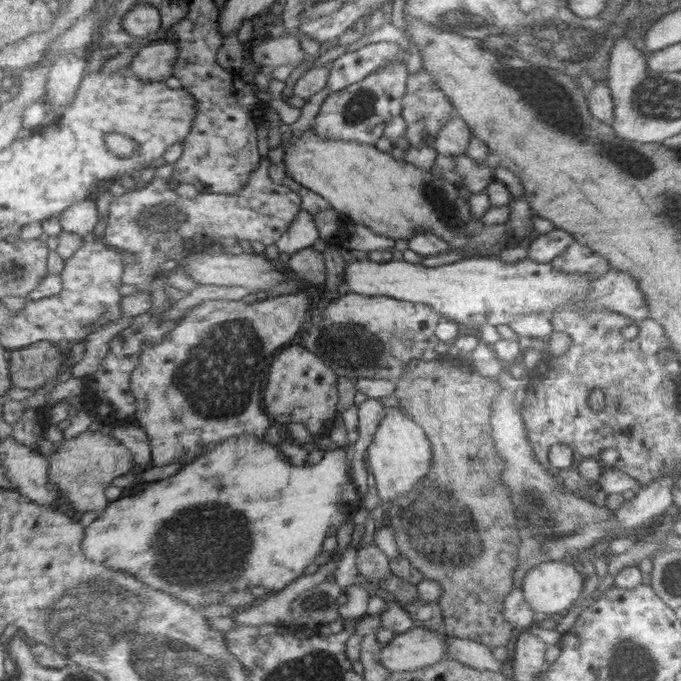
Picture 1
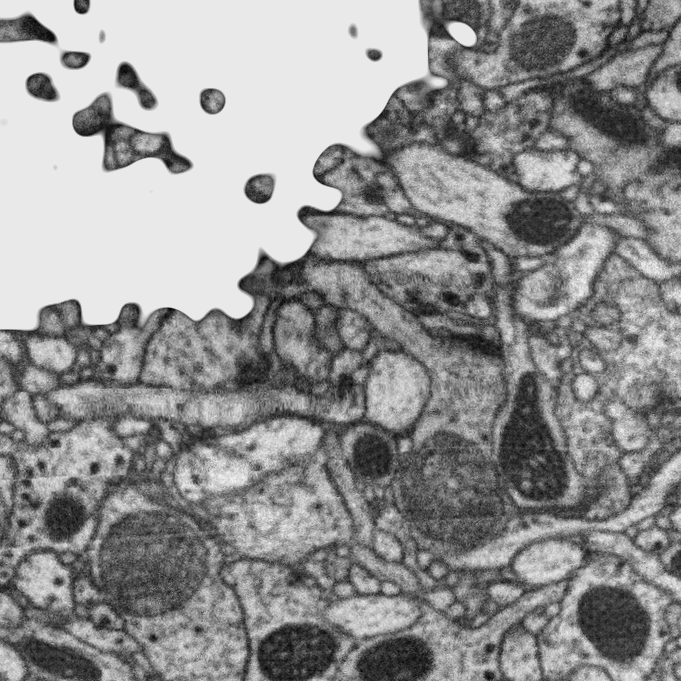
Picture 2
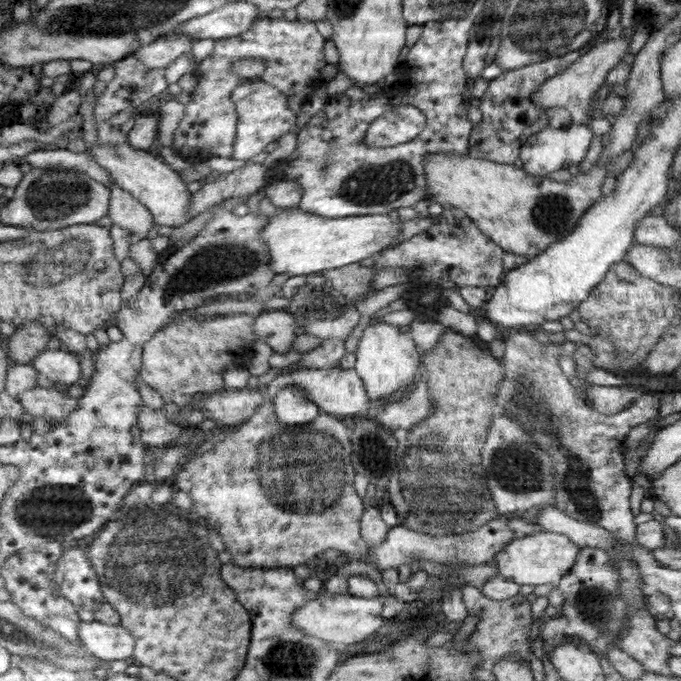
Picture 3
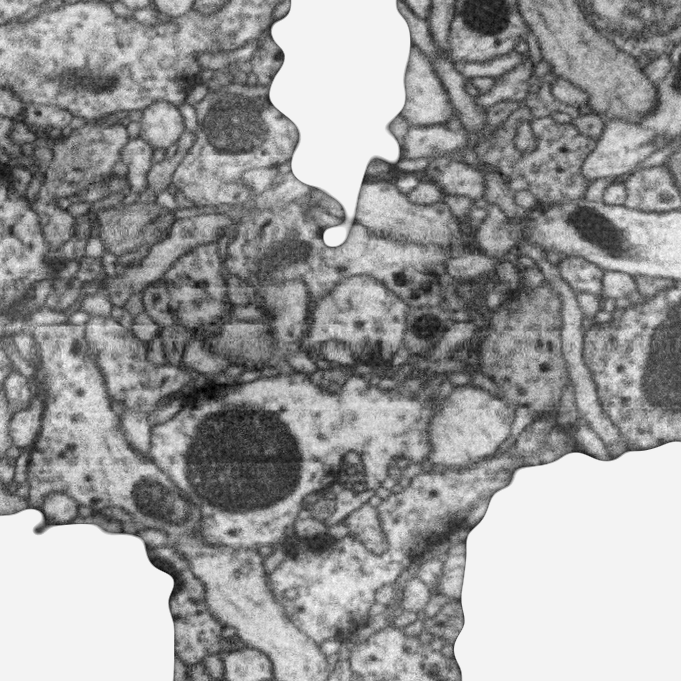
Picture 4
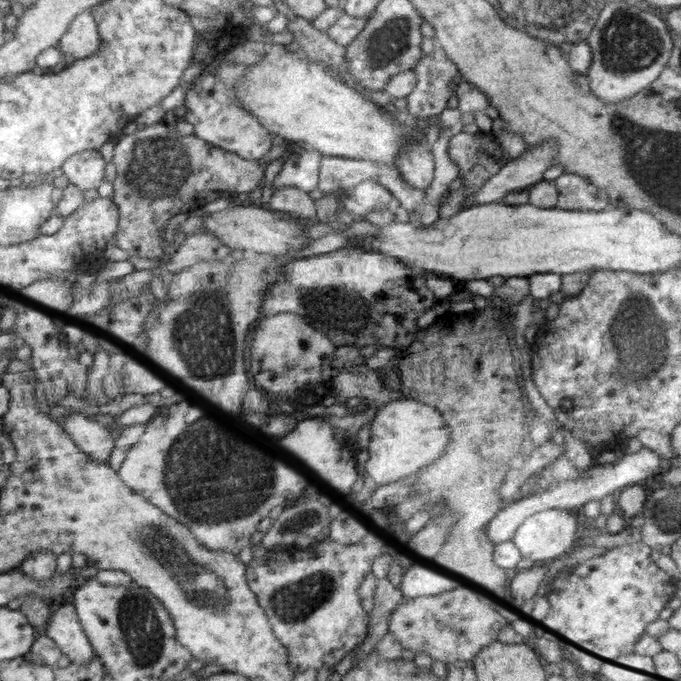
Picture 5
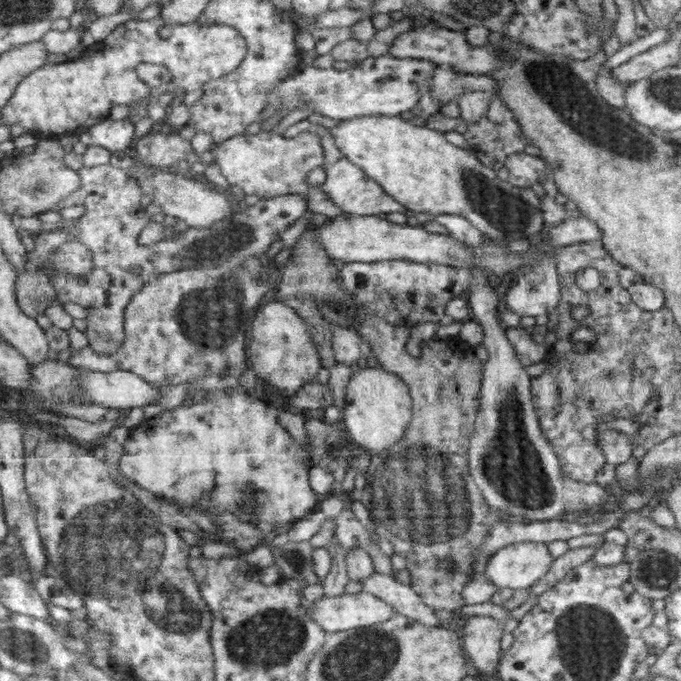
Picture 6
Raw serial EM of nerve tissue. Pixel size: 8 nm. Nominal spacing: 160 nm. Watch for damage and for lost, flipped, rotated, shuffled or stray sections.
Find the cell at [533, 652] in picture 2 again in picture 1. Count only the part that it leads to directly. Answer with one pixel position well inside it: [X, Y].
[529, 659]

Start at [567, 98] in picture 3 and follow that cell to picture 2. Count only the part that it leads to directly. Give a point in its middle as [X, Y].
[632, 69]

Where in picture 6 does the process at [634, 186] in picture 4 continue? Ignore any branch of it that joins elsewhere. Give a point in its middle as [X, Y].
[643, 371]

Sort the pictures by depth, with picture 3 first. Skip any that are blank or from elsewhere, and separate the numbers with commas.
3, 2, 6, 1, 5, 4

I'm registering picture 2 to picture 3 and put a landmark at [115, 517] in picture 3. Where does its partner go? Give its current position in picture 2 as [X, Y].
[113, 518]

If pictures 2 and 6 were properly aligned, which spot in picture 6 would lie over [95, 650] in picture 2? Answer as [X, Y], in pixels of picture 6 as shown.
[45, 629]

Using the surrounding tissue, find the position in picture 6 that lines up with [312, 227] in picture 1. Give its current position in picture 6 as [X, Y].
[321, 186]

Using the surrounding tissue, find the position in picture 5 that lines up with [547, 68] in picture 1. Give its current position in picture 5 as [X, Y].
[534, 21]

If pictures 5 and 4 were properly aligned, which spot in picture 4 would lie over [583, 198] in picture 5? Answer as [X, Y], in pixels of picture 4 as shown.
[651, 202]

